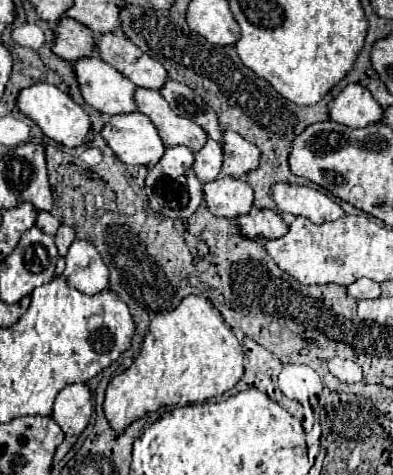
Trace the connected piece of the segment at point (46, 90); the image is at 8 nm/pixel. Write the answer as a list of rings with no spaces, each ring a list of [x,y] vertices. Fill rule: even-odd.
[[[38,83],[28,89],[22,89],[16,103],[18,103],[18,109],[26,117],[36,121],[40,125],[40,129],[46,133],[46,137],[54,139],[56,143],[62,143],[66,147],[80,147],[80,145],[88,143],[88,135],[92,129],[90,115],[78,103],[74,103],[68,93],[60,91],[56,85]]]

